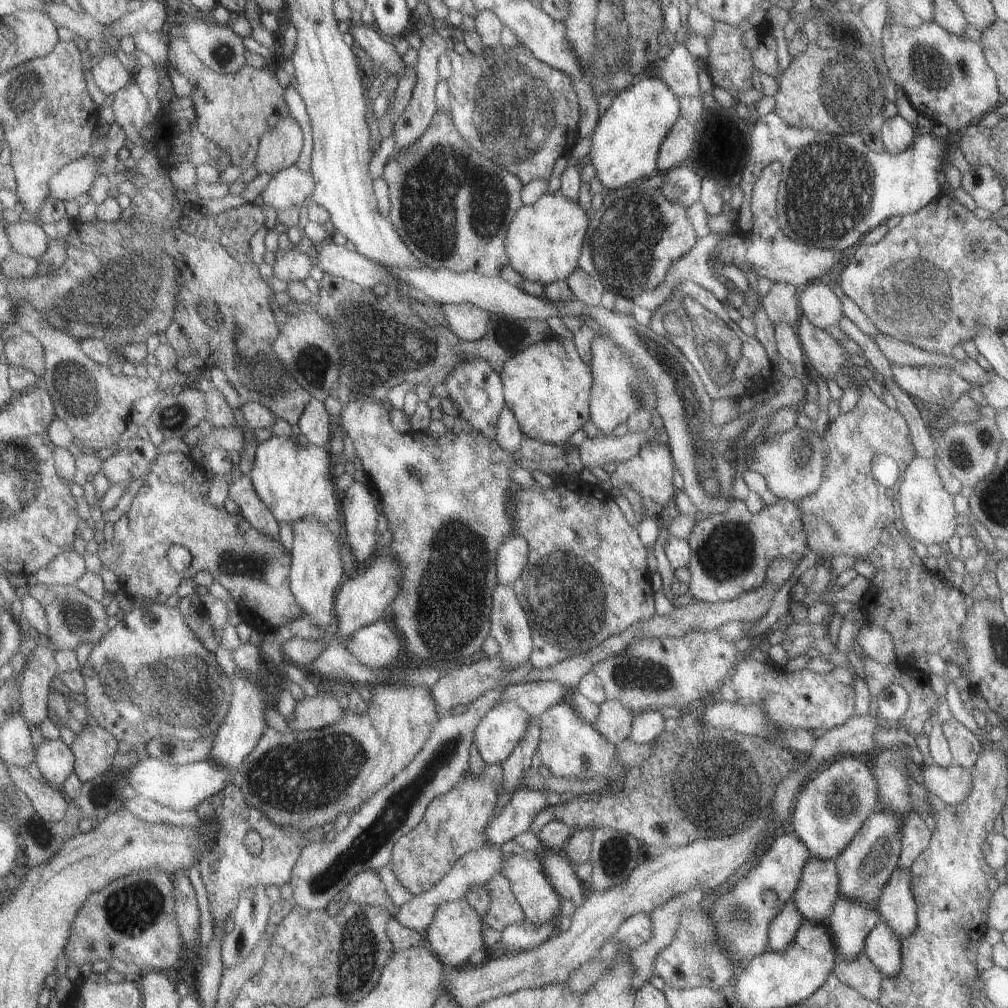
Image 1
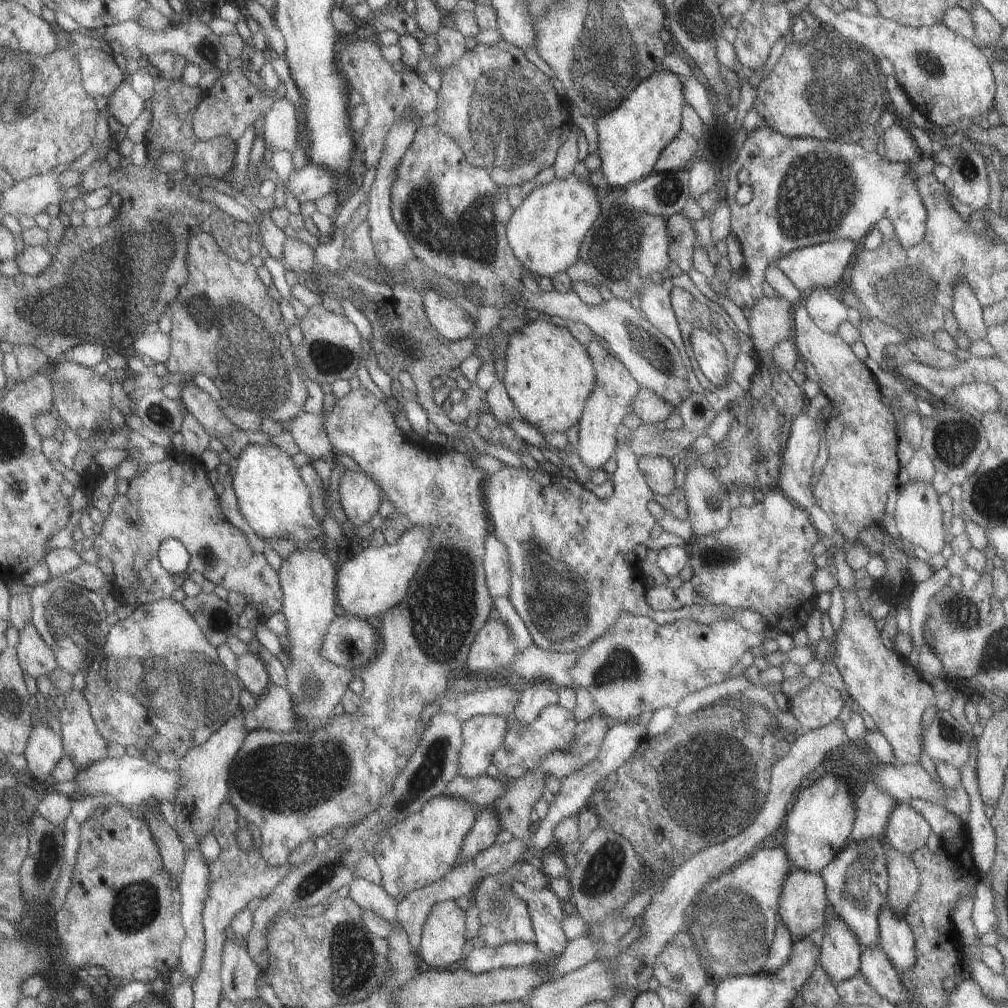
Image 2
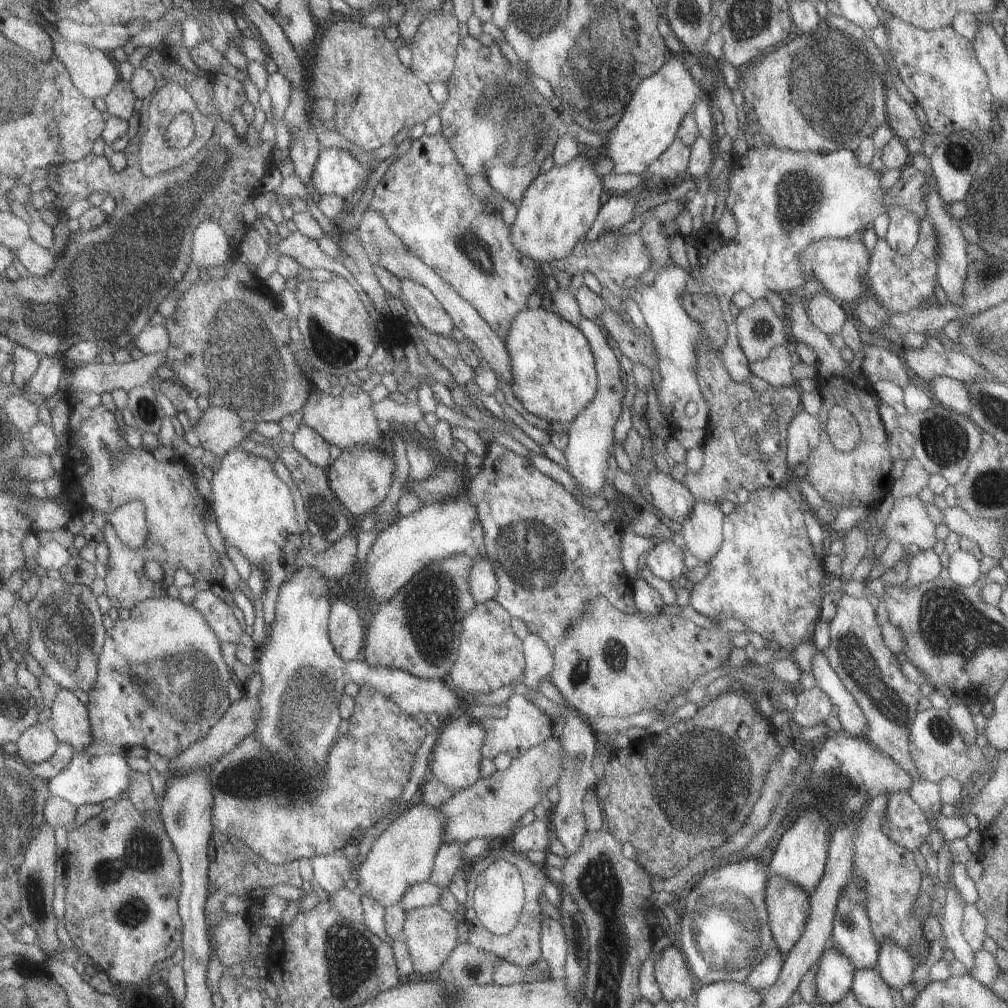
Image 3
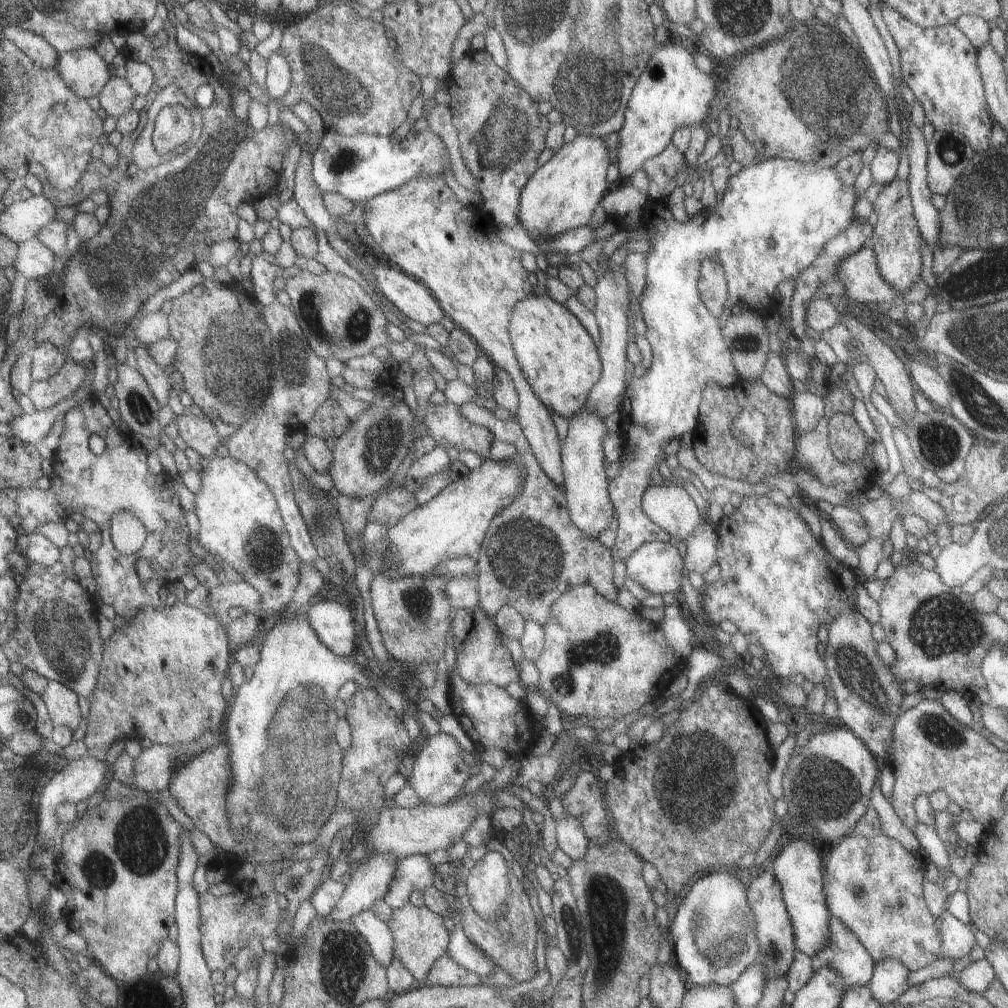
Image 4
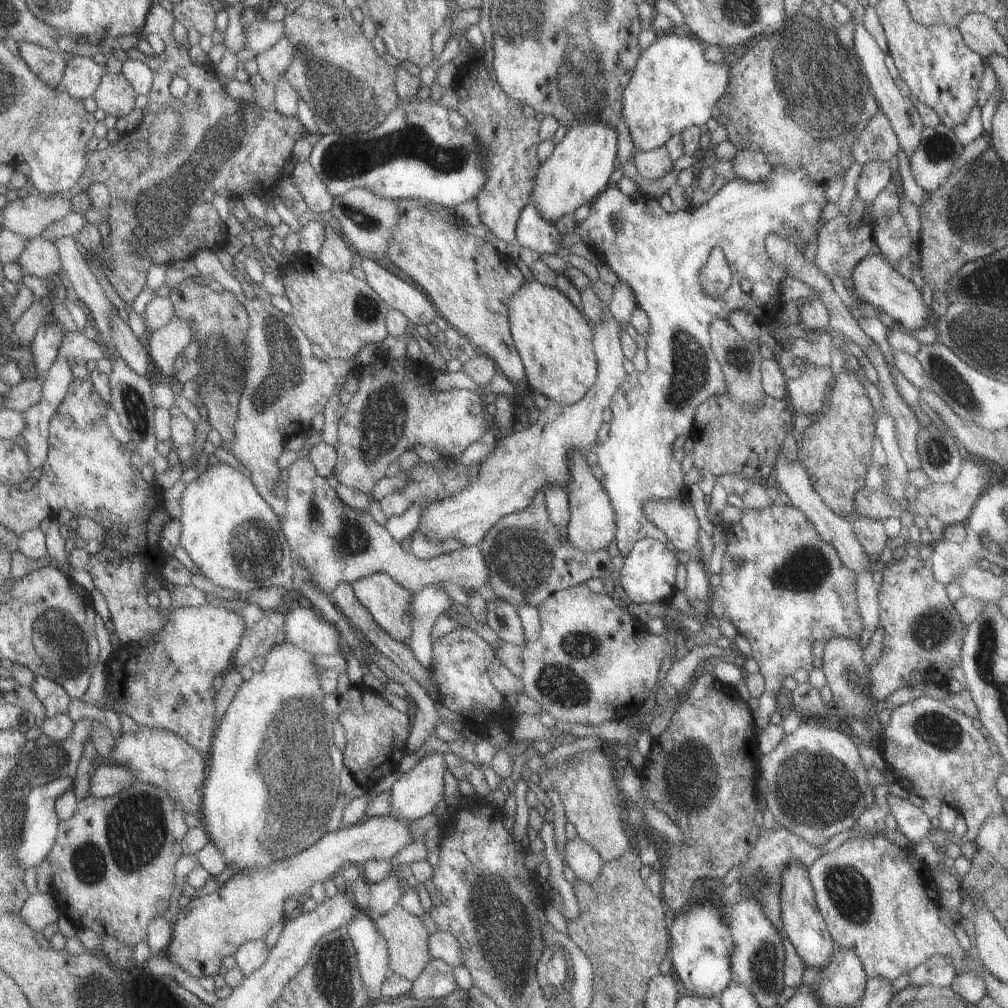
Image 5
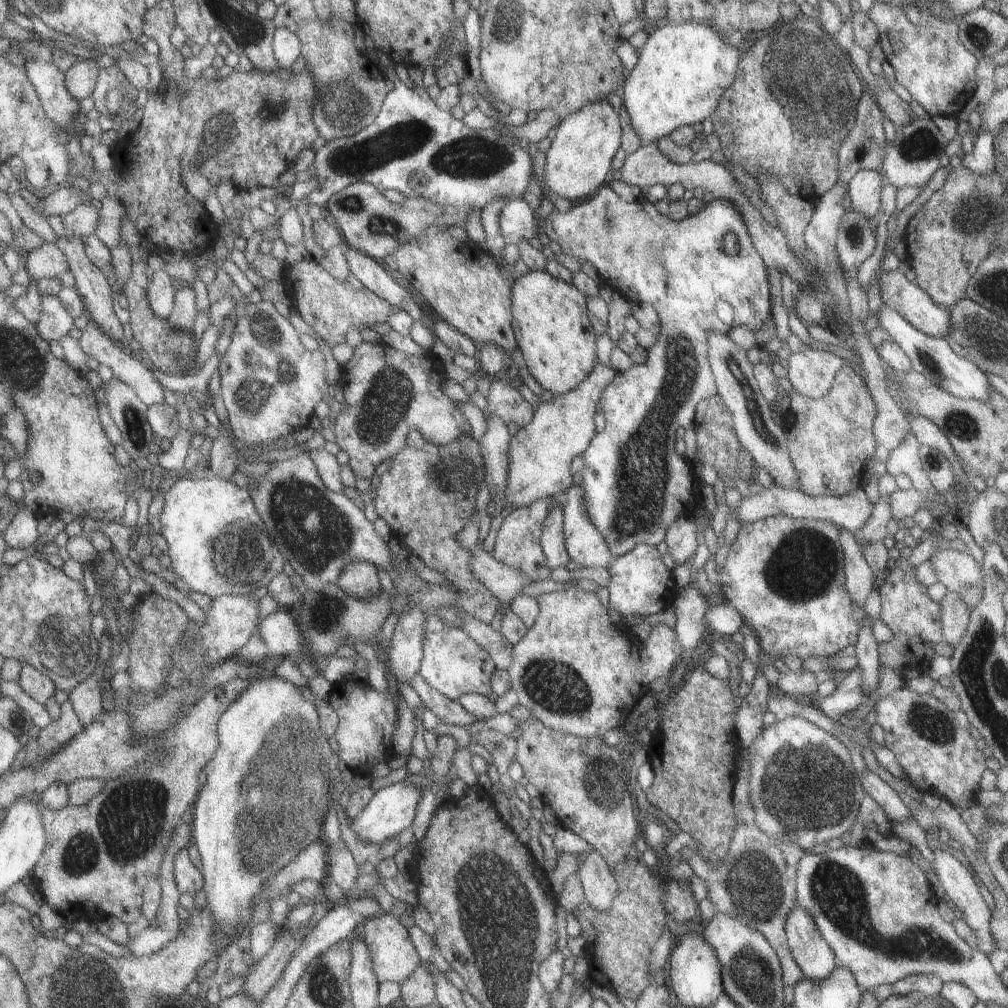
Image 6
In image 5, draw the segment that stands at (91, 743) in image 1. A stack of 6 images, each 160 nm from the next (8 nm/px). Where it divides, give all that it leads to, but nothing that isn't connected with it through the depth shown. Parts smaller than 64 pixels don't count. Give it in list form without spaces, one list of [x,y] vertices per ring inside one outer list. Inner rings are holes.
[[[36,675],[32,688],[45,705],[47,718],[69,712],[72,696],[58,682],[43,675]]]

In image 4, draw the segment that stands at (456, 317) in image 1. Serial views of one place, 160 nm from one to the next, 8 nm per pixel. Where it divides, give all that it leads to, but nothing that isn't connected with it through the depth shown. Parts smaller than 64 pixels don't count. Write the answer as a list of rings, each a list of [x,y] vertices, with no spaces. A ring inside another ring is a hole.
[[[377,266],[373,268],[375,287],[394,307],[409,319],[431,326],[440,324],[446,314],[437,298],[423,282],[397,268]]]

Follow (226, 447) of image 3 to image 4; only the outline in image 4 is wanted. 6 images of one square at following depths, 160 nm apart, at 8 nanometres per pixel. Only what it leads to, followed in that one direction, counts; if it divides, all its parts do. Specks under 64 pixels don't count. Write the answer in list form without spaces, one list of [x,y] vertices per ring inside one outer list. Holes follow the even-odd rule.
[[[187,411],[177,417],[179,436],[185,441],[187,447],[196,451],[200,457],[215,455],[215,450],[222,444],[223,438],[219,436],[211,421],[206,416],[199,418]]]

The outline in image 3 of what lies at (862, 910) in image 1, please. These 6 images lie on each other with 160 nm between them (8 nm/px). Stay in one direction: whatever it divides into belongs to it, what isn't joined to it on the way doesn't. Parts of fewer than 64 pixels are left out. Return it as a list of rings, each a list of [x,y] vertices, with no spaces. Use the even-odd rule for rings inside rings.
[[[826,948],[816,961],[815,972],[813,978],[813,992],[815,992],[815,1001],[811,1006],[819,1006],[819,1004],[835,1004],[839,1002],[842,996],[845,996],[850,990],[855,969],[843,954],[839,954],[835,948]]]

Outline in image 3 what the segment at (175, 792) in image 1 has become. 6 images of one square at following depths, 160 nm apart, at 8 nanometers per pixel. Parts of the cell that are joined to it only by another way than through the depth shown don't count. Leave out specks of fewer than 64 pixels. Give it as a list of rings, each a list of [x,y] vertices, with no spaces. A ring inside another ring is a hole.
[[[104,749],[97,757],[91,757],[83,752],[74,752],[73,759],[59,776],[48,781],[49,798],[63,798],[75,807],[101,804],[105,800],[114,798],[121,801],[127,797],[127,790],[131,784],[131,766],[127,756],[119,756]]]

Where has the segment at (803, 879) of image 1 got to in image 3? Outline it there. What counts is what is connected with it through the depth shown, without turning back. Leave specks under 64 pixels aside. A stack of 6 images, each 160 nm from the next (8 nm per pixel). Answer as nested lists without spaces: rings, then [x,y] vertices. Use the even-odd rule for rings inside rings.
[[[774,873],[769,874],[763,892],[772,944],[785,956],[803,932],[809,915],[809,897],[793,882]]]

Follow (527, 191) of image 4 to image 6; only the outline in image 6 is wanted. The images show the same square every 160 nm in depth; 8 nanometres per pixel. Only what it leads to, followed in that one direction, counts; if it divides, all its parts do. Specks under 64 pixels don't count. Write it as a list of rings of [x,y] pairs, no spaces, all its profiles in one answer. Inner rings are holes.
[[[605,101],[584,104],[579,110],[559,120],[555,137],[545,153],[543,164],[542,192],[547,196],[545,205],[549,205],[548,197],[551,196],[566,198],[571,204],[592,197],[601,185],[606,184],[603,180],[610,170],[609,164],[613,154],[621,146],[620,136],[621,127],[617,113],[613,112],[613,108]]]

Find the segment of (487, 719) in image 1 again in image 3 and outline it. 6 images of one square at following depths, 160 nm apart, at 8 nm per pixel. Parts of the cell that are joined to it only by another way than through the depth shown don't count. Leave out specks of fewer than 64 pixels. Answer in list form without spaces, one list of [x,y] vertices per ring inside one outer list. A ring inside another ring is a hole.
[[[466,713],[449,721],[438,734],[430,754],[429,766],[433,779],[435,778],[454,792],[461,791],[478,781],[481,778],[479,774],[479,764],[482,756],[480,747],[484,745],[484,737],[485,731],[483,728]]]

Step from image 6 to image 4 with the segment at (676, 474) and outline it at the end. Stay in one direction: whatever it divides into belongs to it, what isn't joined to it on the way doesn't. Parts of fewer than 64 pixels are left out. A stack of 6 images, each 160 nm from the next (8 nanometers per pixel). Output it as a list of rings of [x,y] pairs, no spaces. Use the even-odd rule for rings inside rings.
[[[783,158],[759,159],[759,162],[741,168],[733,174],[723,190],[721,202],[713,207],[705,207],[685,222],[676,221],[662,202],[648,199],[643,204],[641,218],[637,227],[645,230],[648,250],[645,256],[645,285],[639,298],[640,312],[646,327],[645,339],[651,347],[651,364],[645,374],[635,377],[627,373],[627,386],[621,396],[619,406],[620,433],[622,450],[617,462],[619,470],[607,484],[607,493],[615,514],[615,544],[610,548],[613,561],[625,561],[633,550],[637,550],[645,542],[669,542],[667,532],[657,528],[649,518],[641,512],[640,499],[643,492],[651,486],[651,472],[657,470],[660,459],[666,455],[663,446],[673,440],[680,439],[685,433],[693,433],[697,427],[698,407],[702,390],[707,382],[715,382],[721,388],[731,387],[738,382],[737,372],[731,364],[731,354],[721,340],[721,324],[730,318],[730,311],[737,301],[745,304],[745,296],[749,294],[749,304],[767,304],[779,282],[786,278],[796,279],[801,270],[813,262],[823,248],[823,244],[835,238],[843,228],[847,228],[853,218],[853,205],[857,200],[854,188],[843,184],[833,168],[819,168],[815,162],[801,162]],[[707,258],[717,258],[725,267],[728,276],[726,300],[722,312],[712,316],[701,303],[696,284],[701,262]]]

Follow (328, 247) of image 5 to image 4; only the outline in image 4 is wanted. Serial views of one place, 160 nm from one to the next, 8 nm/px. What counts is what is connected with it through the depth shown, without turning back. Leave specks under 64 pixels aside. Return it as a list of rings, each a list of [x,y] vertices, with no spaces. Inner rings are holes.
[[[307,145],[302,147],[302,156],[296,168],[296,178],[293,183],[294,200],[303,208],[304,214],[313,222],[314,228],[323,230],[325,234],[337,234],[335,223],[337,219],[329,212],[324,202],[324,193],[319,189],[312,176],[313,158],[307,150]]]

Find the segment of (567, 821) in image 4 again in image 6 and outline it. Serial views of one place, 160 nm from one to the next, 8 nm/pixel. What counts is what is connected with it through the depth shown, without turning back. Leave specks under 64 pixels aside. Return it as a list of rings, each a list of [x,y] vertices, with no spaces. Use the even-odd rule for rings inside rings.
[[[591,850],[576,856],[577,875],[584,894],[584,904],[595,910],[604,911],[609,908],[617,885],[606,862],[600,854]]]

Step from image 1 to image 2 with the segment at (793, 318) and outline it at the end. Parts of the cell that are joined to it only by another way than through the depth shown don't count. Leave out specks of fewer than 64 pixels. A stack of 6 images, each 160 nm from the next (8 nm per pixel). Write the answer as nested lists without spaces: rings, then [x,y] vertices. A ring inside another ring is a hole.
[[[778,294],[759,298],[749,308],[747,324],[749,340],[757,354],[770,352],[781,340],[791,337],[792,318],[790,304]]]

